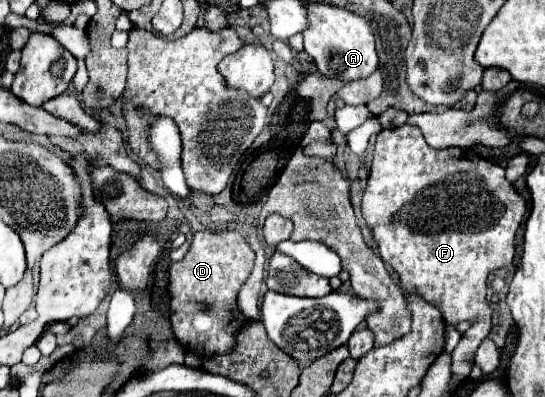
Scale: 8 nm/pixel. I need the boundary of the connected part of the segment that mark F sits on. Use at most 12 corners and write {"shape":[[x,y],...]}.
{"shape":[[383,129],[363,217],[403,291],[491,333],[525,199],[471,149]]}

